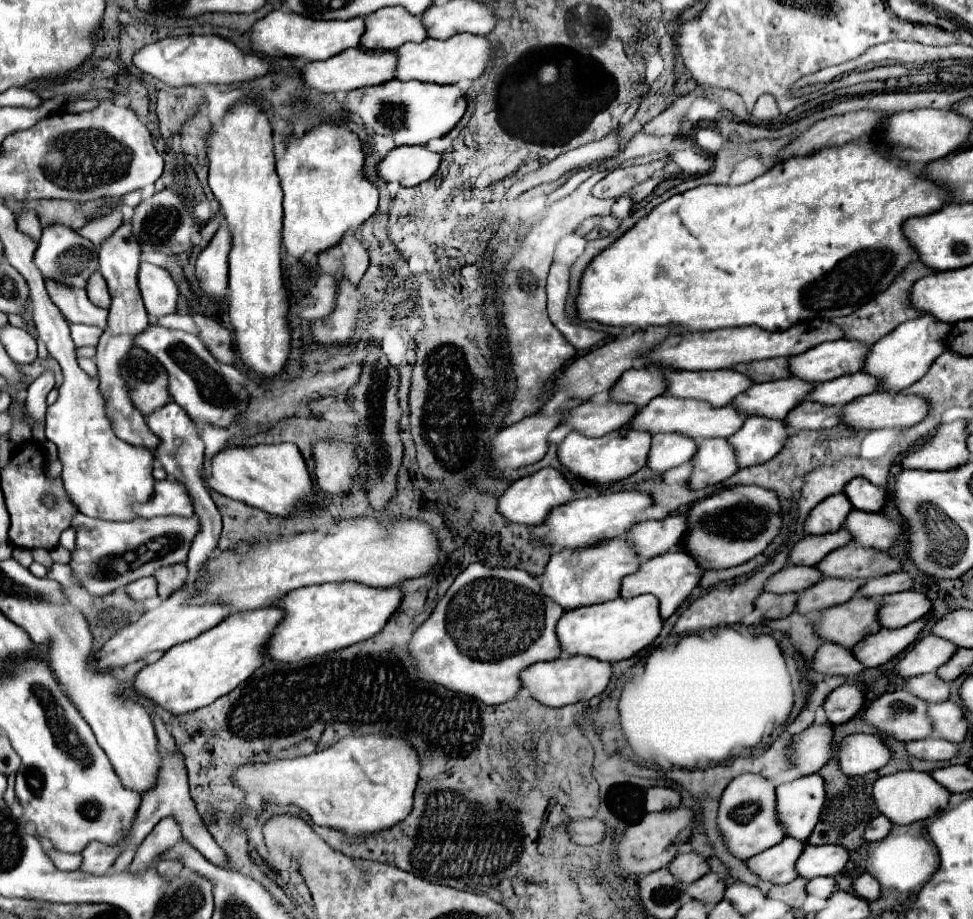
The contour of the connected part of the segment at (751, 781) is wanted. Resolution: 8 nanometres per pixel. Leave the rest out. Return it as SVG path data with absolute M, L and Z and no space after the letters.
M740 775L722 793L718 807L718 829L724 837L724 845L736 859L750 859L768 847L784 839L784 829L776 821L776 787L762 775Z

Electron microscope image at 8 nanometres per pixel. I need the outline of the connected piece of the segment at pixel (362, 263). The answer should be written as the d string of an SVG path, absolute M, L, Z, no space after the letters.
M346 233L346 237L340 241L340 249L342 249L342 265L344 265L344 277L350 283L360 283L360 279L364 277L366 269L368 269L368 251L364 249L364 245L356 239L354 233Z

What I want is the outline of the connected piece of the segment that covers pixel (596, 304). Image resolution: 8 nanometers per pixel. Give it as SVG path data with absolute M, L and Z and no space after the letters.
M850 141L842 147L828 147L820 149L810 157L792 157L788 161L776 163L764 175L756 177L754 181L738 187L730 185L700 185L686 193L674 195L668 201L656 205L650 215L640 219L632 229L628 229L620 239L600 251L590 265L586 267L580 279L580 291L576 297L576 311L582 321L598 321L600 325L614 325L614 327L636 327L638 331L658 325L658 327L672 327L676 331L714 331L724 327L746 327L758 325L766 331L788 329L798 321L808 319L834 319L852 315L856 307L870 299L872 295L884 291L896 275L912 261L916 261L916 251L910 247L902 233L902 223L916 215L926 215L942 209L948 203L948 193L936 187L932 181L918 177L916 171L906 167L900 159L886 159L872 151L866 141Z

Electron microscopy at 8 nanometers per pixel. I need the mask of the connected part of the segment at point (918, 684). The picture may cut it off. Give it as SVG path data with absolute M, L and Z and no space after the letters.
M928 673L928 675L908 679L906 691L910 691L912 695L916 695L918 699L922 699L926 703L942 703L950 695L950 685L942 679L938 679L936 673Z

